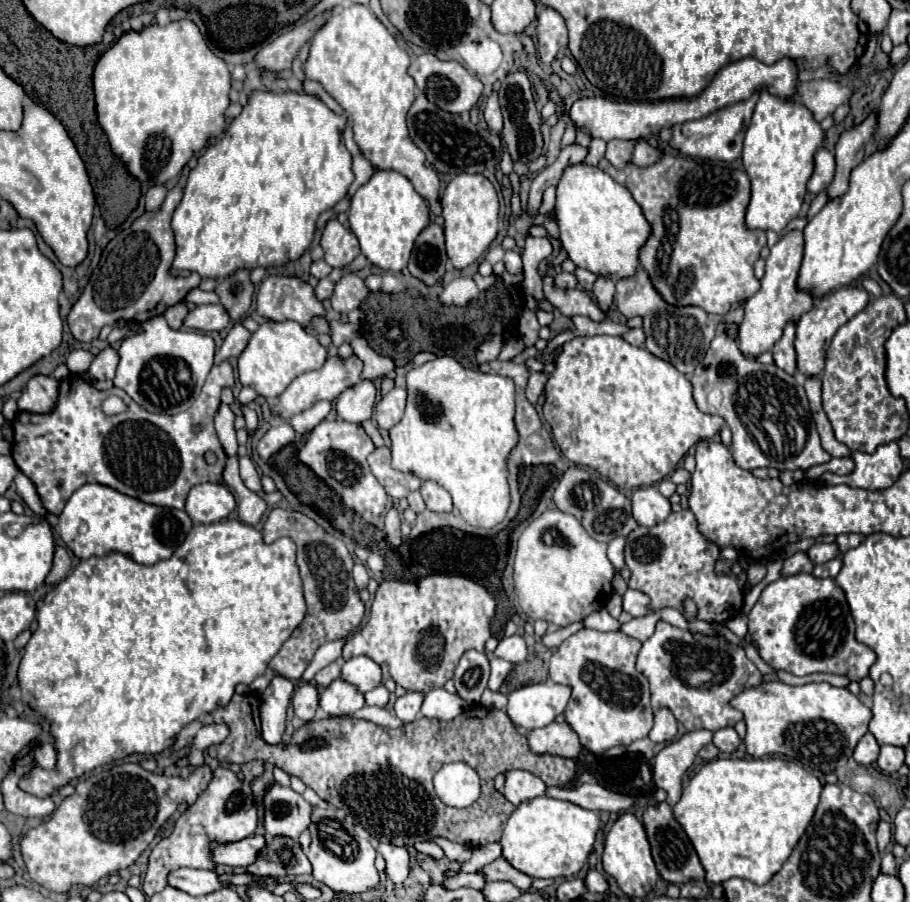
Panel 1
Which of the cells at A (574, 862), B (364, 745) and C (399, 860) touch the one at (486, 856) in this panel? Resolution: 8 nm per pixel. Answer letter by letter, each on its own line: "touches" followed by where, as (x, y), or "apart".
A: touches (501, 848)
B: touches (485, 844)
C: apart

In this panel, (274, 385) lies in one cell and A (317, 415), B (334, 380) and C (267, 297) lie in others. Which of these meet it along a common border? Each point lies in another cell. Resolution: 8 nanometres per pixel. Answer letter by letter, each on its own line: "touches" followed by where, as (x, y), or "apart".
A: apart
B: touches (301, 374)
C: touches (289, 320)

